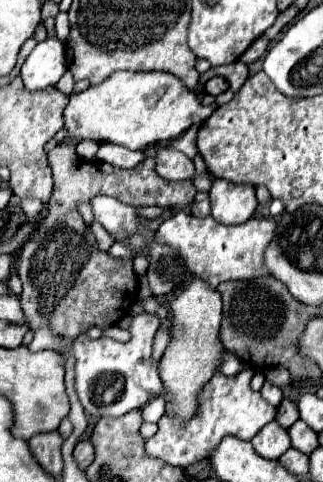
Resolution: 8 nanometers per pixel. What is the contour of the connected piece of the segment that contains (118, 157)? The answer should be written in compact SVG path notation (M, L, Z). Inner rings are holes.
M101 144L99 146L99 152L97 152L97 158L99 160L105 160L113 166L121 166L121 168L133 168L135 164L143 162L145 158L145 152L143 150L137 150L137 152L131 152L123 146L117 146L117 144Z

